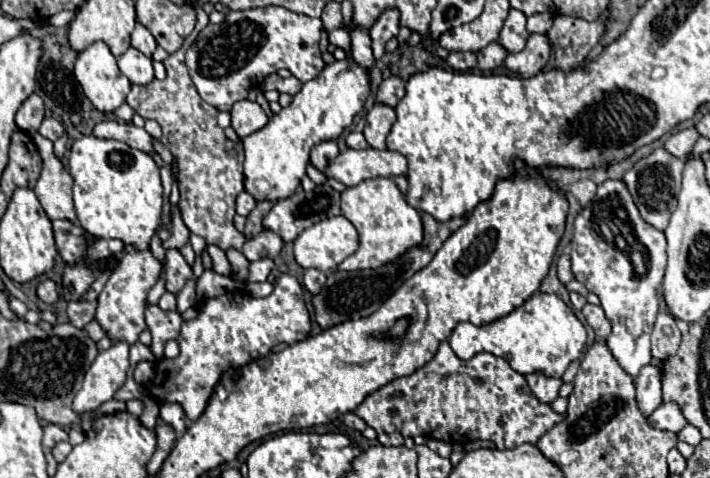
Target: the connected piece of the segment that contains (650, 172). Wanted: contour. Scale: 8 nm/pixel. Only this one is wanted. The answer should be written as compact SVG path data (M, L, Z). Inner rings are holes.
M659 147L651 155L639 159L623 177L643 219L647 219L647 223L651 223L653 227L657 227L661 231L669 223L669 215L671 215L669 209L677 207L675 193L679 193L679 187L681 187L681 173L683 173L683 159L679 159L671 153L667 153L663 147Z

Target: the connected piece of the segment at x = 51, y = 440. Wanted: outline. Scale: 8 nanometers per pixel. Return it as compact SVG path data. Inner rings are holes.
M47 423L43 427L43 447L53 449L59 441L65 441L65 439L69 439L69 437L67 437L67 431L63 427L53 425L53 423Z

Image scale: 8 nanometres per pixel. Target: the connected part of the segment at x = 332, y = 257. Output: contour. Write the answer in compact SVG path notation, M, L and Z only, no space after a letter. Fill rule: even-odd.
M337 215L311 225L295 239L295 259L305 269L313 267L327 273L355 253L357 247L355 227L343 215Z

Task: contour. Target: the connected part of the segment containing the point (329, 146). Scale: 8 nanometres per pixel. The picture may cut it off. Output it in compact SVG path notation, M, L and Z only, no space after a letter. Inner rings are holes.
M321 141L321 143L317 143L313 149L311 149L311 163L319 169L319 171L323 171L323 167L331 161L331 159L335 159L335 155L339 155L339 149L337 149L337 141Z

